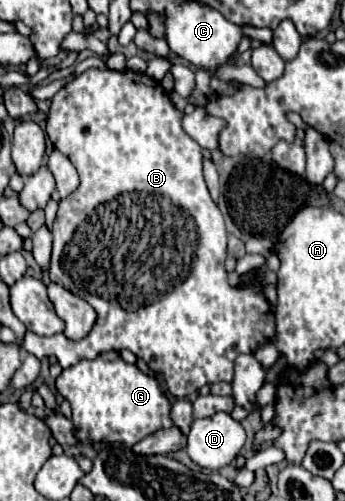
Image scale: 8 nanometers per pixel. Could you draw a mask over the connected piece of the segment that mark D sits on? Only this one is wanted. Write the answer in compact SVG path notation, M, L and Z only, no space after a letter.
M215 413L213 417L193 421L187 453L199 467L221 469L237 457L243 445L245 431L241 423L233 421L229 413Z

